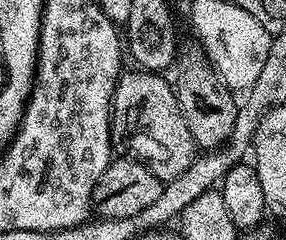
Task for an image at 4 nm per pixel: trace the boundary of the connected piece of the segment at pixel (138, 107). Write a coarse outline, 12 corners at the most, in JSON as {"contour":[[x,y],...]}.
{"contour":[[124,71],[111,138],[164,182],[197,149],[166,75]]}

